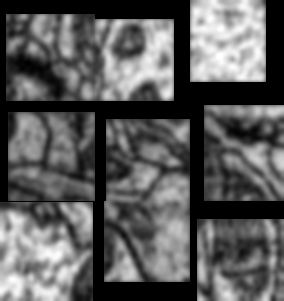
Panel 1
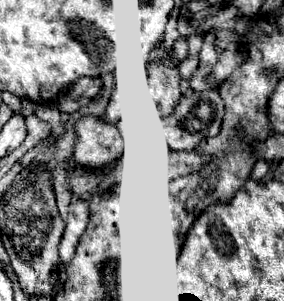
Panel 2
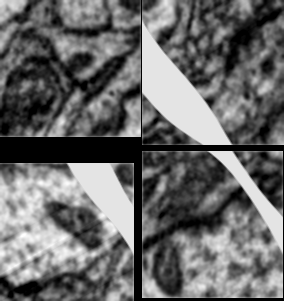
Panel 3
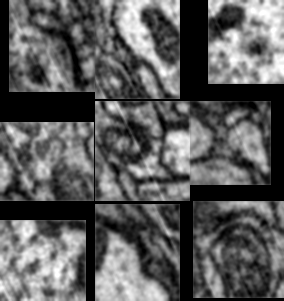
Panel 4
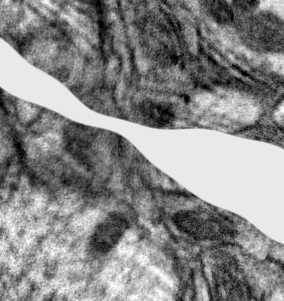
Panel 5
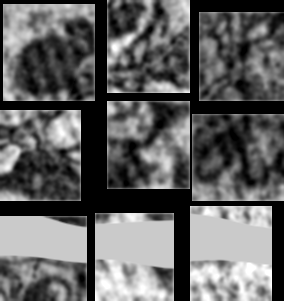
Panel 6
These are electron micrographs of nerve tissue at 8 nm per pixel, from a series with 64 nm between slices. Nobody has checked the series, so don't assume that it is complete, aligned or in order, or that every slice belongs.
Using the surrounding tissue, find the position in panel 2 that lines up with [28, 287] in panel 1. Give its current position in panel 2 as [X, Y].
[283, 239]

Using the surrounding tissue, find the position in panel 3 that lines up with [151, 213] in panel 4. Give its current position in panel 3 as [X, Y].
[104, 60]

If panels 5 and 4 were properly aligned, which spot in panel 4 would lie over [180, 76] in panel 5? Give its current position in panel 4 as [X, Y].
[155, 113]

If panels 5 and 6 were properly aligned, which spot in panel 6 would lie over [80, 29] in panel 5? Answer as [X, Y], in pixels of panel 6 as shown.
[263, 68]

